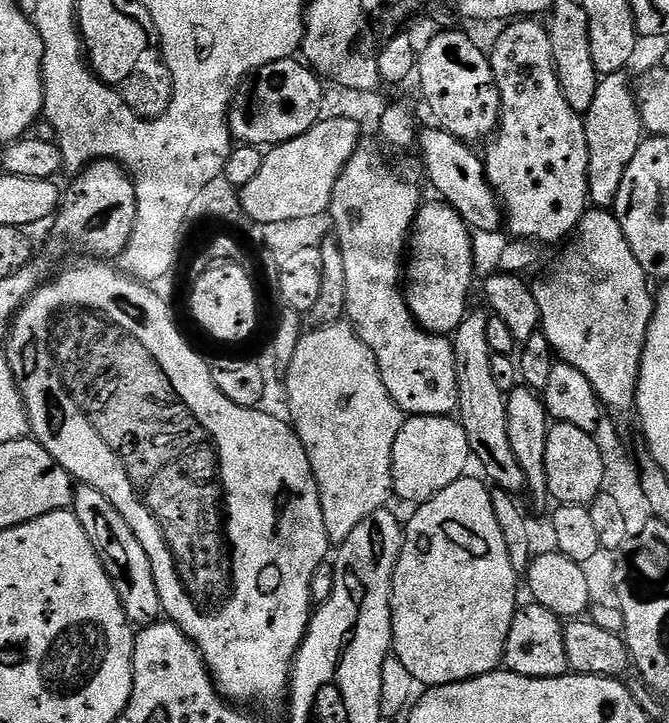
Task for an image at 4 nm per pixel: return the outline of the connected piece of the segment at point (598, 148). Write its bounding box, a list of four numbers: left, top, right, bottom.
[583,71,646,209]

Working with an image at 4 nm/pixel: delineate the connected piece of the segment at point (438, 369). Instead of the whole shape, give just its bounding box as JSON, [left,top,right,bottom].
[327,146,458,416]

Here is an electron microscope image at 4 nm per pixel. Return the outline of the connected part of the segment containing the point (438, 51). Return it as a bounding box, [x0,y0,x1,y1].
[418,31,500,146]

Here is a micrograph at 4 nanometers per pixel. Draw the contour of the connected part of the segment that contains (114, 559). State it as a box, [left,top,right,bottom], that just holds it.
[71,484,162,626]

